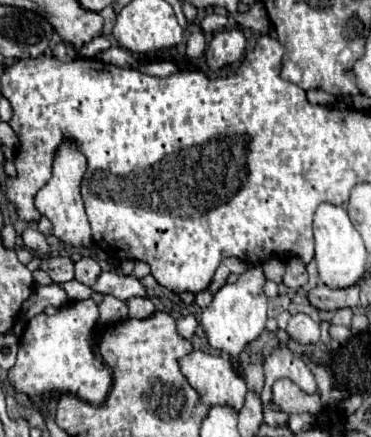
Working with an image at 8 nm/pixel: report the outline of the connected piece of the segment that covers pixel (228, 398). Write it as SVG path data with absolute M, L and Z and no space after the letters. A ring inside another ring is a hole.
M195 349L193 353L189 353L187 357L181 359L181 371L187 377L189 385L199 393L201 401L207 407L231 407L235 411L239 411L243 407L243 399L247 393L247 385L243 375L231 365L229 359L223 359L221 355L211 355L211 353L203 353L199 349Z

